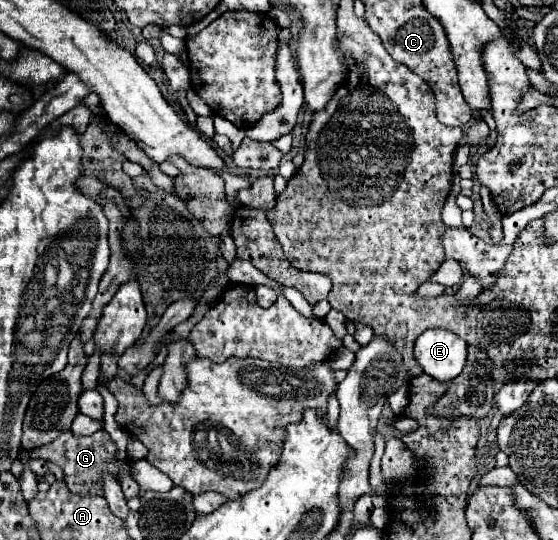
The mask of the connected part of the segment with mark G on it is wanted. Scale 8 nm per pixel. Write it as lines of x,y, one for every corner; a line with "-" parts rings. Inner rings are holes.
100,429
100,431
96,431
94,435
88,435
88,437
74,437
72,433
66,431
56,441
30,451
30,457
32,459
48,459
48,461
60,465
62,471
64,471
64,481
66,481
68,489
76,491
80,495
90,495
90,493
102,495
102,473
112,471
114,475
118,475
116,445
104,429

